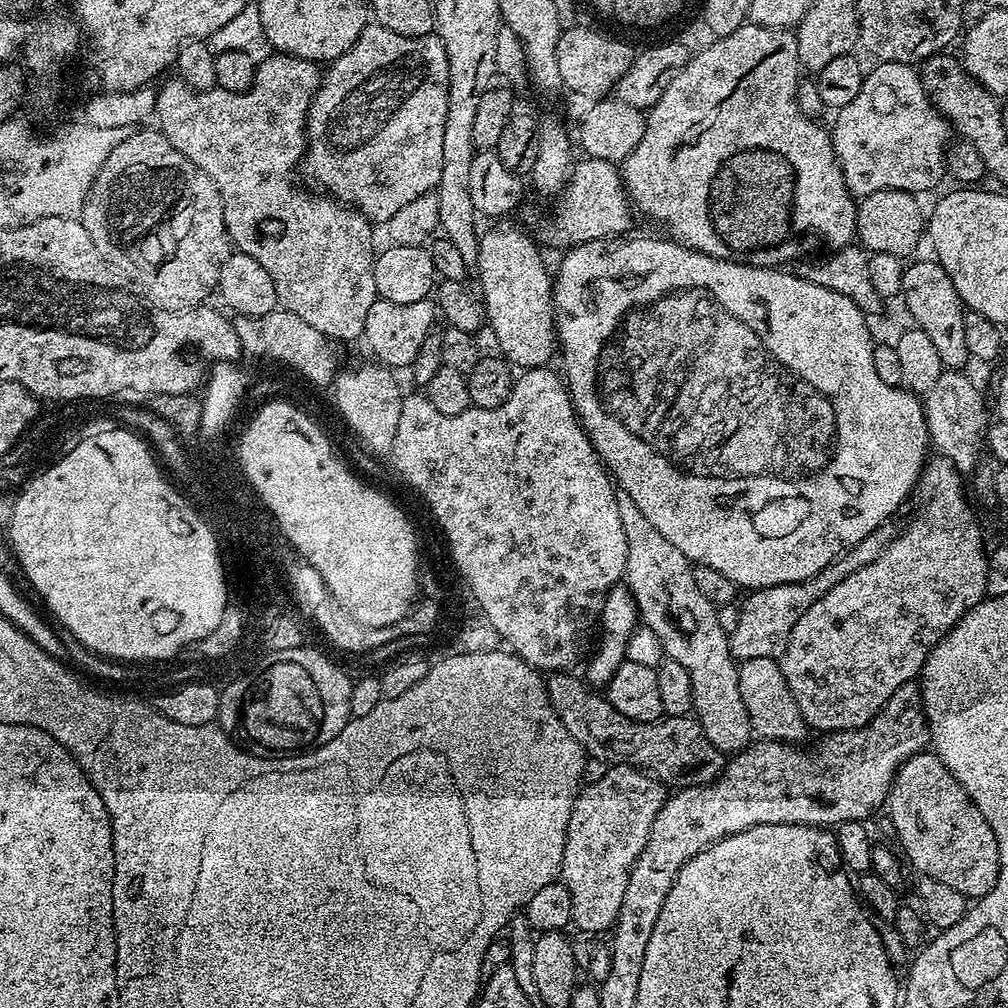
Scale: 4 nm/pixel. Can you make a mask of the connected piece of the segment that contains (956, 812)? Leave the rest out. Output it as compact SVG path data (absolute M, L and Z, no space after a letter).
M935 751L915 752L904 761L897 772L892 789L888 792L886 813L892 819L892 828L896 831L896 840L900 843L899 851L909 865L913 864L919 875L943 882L958 894L969 898L979 898L997 891L1002 875L1000 866L1000 847L994 838L994 830L982 818L982 810L966 794L966 790L950 774L950 770L936 757Z

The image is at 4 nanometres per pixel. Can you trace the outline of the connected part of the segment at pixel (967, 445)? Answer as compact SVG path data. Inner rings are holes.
M956 370L944 371L938 382L934 382L934 386L923 393L922 403L924 417L928 422L928 437L935 451L941 457L948 458L962 474L969 474L968 472L975 470L980 452L982 456L982 445L986 440L990 417L984 409L984 396L976 389L975 382L960 380L960 375Z

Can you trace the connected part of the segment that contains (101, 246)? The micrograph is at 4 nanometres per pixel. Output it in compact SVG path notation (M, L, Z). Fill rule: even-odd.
M144 130L133 131L125 140L118 142L118 146L114 146L114 151L110 153L110 158L106 158L102 170L98 170L98 178L92 183L92 188L88 191L84 211L80 213L78 219L81 224L86 226L86 234L90 234L90 242L94 242L98 254L102 254L105 262L114 265L122 275L133 280L140 291L157 308L170 310L171 312L185 312L191 308L199 308L207 301L204 299L211 292L213 295L219 289L222 266L226 262L226 258L232 255L234 251L234 245L228 239L222 198L218 194L218 186L214 186L211 178L202 170L198 170L198 166L194 166L194 162L190 162L190 158L186 158L186 154L174 150L174 146L170 146L170 142L164 137L163 132L159 130L153 130L153 132L140 131Z

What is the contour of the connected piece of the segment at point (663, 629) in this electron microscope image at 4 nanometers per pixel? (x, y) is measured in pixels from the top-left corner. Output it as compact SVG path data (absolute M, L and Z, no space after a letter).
M617 491L618 518L622 518L622 531L626 534L626 570L624 580L636 603L636 611L643 627L654 630L664 647L664 655L669 660L678 662L690 674L692 687L692 706L695 719L699 720L706 738L714 742L714 746L725 754L735 754L748 747L753 739L752 723L746 714L746 706L742 702L742 690L738 690L738 662L732 657L732 647L728 644L729 635L724 633L718 624L717 605L711 604L698 590L694 582L694 567L678 550L678 546L662 538L662 533L655 528L638 506L630 498L630 494Z

